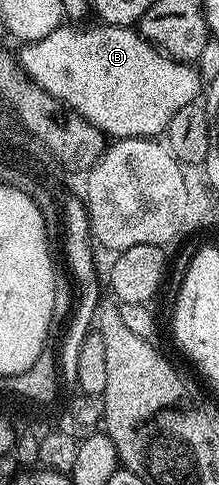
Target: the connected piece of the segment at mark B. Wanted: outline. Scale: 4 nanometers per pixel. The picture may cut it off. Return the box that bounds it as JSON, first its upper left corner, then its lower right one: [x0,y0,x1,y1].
[16,25,203,140]

